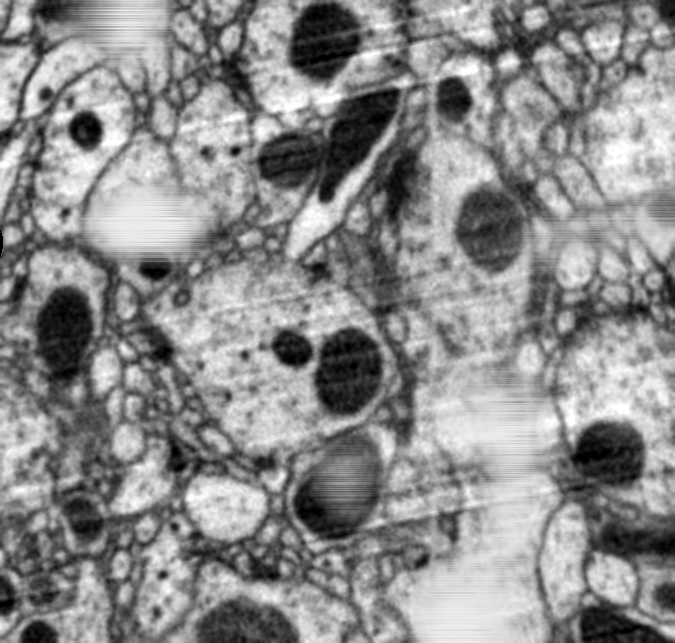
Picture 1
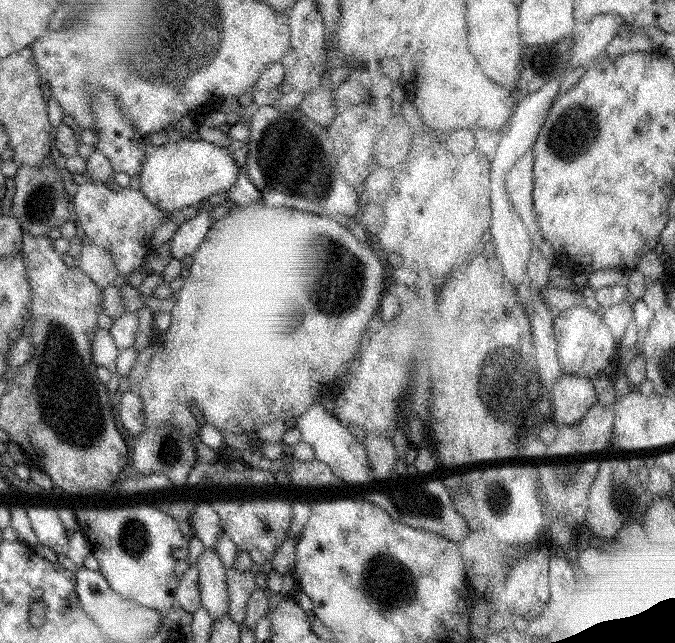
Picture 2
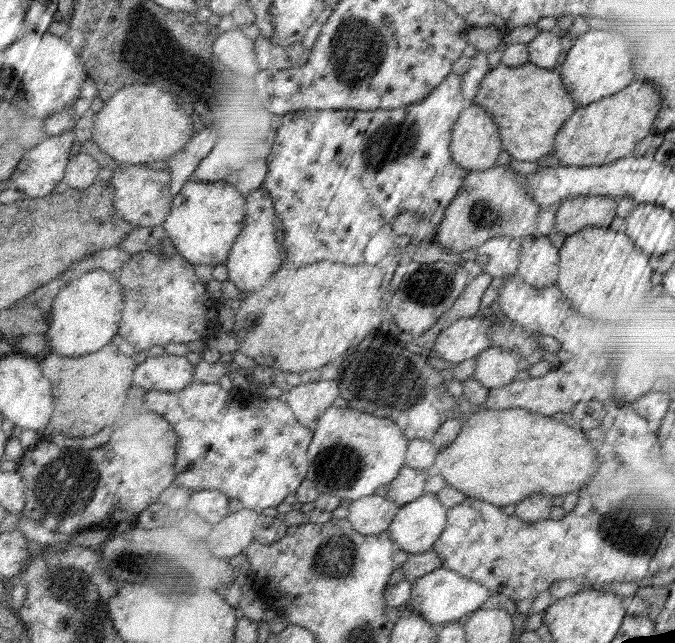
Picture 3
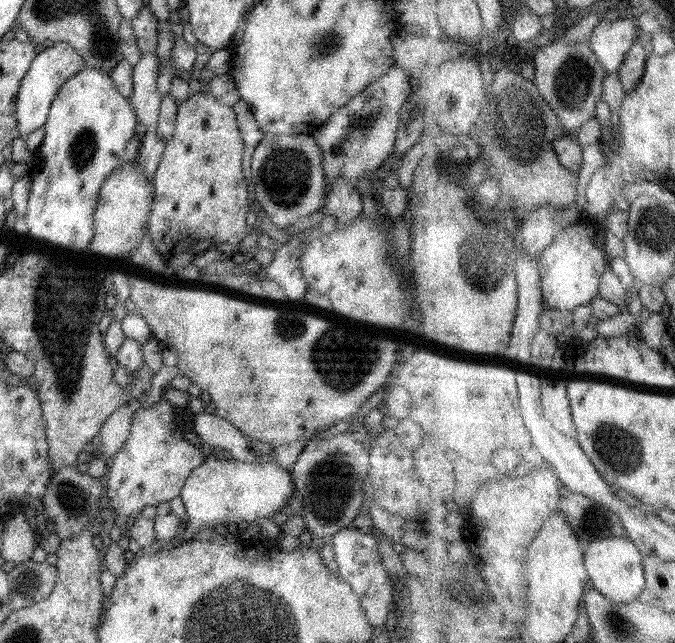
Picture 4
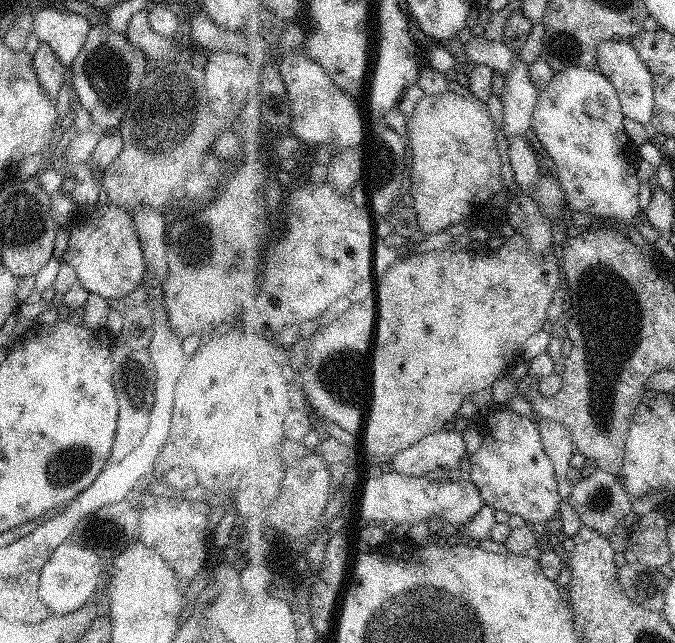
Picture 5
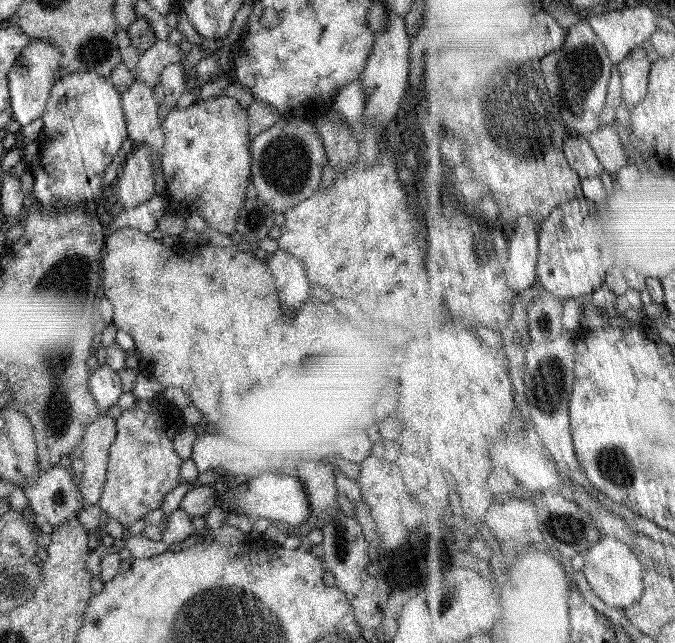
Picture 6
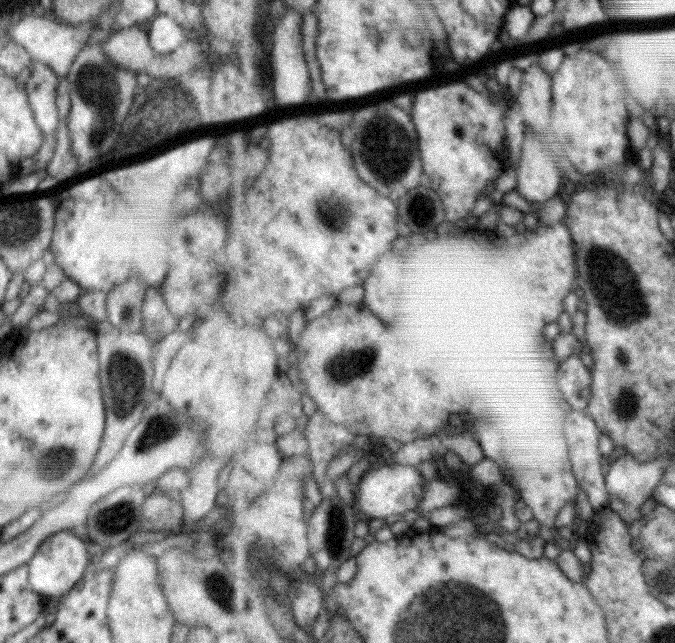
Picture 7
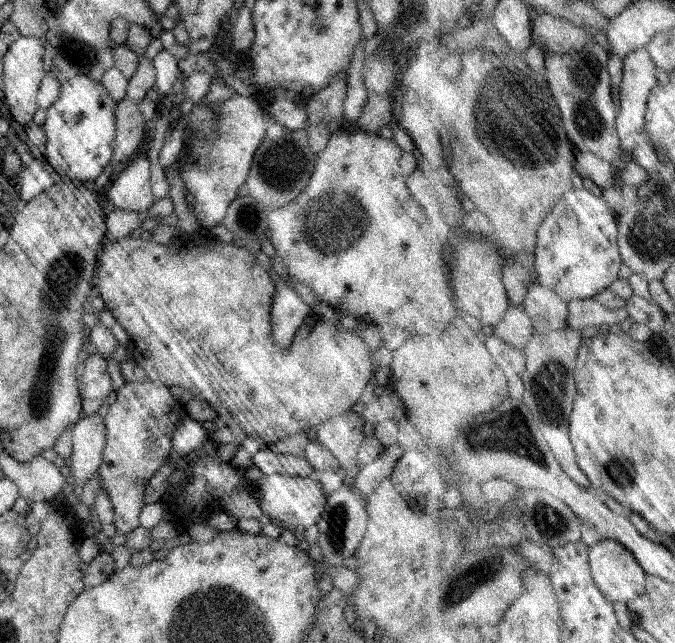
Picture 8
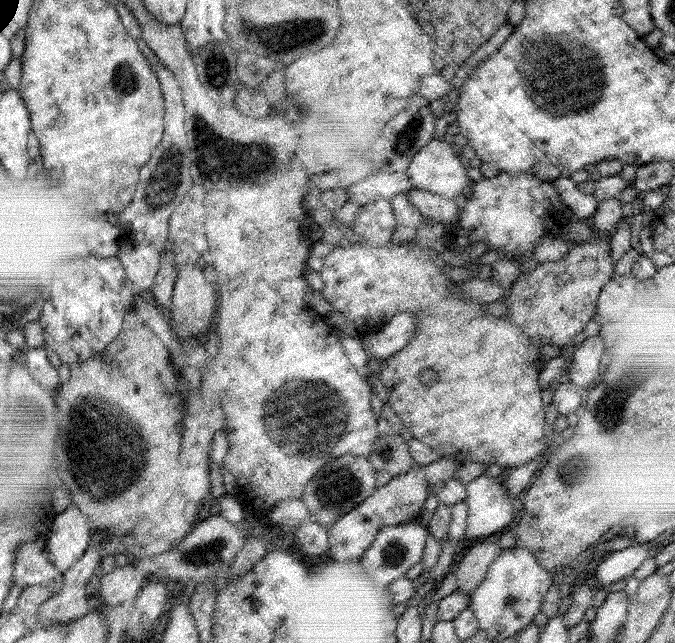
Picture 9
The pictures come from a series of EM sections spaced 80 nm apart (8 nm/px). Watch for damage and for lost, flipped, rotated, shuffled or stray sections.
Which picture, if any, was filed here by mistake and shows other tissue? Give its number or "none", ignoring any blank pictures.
3

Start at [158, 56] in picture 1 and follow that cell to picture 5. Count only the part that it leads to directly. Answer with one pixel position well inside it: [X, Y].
[520, 96]

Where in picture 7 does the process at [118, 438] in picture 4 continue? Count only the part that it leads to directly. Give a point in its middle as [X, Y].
[582, 435]

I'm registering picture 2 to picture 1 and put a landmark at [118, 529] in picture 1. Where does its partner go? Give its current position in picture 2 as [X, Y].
[75, 177]

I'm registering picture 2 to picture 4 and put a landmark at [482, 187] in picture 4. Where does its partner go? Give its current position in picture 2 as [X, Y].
[516, 450]

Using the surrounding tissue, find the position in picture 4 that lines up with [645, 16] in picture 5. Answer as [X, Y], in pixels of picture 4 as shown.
[20, 21]

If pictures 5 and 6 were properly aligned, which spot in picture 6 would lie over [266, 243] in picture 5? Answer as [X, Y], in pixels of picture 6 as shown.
[416, 242]

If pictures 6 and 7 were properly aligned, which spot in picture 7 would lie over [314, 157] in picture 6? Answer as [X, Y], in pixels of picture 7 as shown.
[356, 139]

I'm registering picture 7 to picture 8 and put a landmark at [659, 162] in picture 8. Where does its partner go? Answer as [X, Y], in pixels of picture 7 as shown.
[19, 177]

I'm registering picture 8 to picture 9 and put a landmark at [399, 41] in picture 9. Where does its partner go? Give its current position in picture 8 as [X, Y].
[380, 605]

